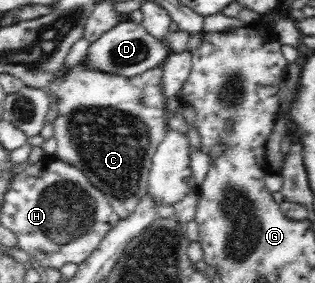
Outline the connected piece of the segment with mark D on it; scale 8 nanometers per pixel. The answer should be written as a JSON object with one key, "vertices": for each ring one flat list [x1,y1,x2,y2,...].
{"vertices":[[129,19,110,29,108,33,89,45,85,61,90,61,90,68,102,72,132,77,141,75,164,64,164,61,171,55,169,45,165,39,160,40,148,33,148,30,139,23,133,23]]}

